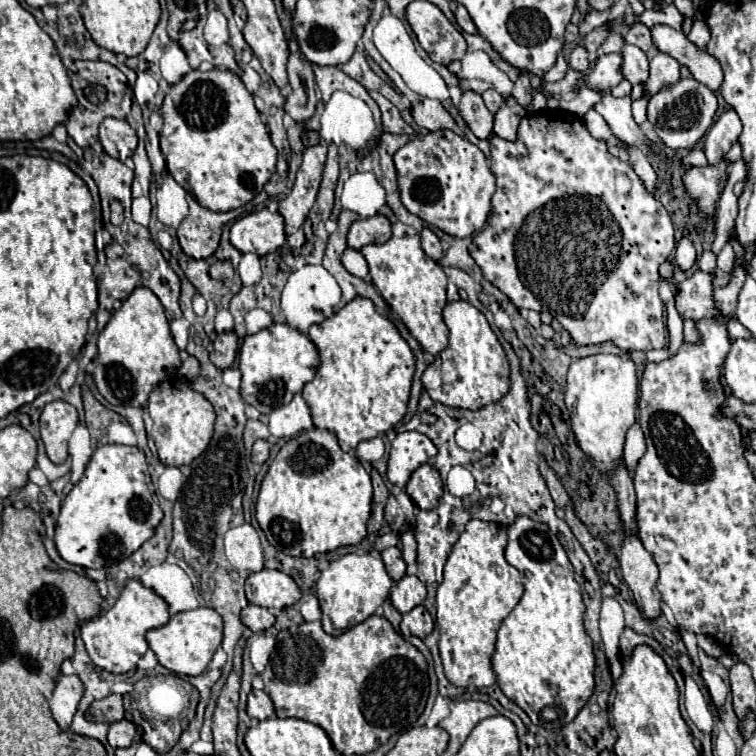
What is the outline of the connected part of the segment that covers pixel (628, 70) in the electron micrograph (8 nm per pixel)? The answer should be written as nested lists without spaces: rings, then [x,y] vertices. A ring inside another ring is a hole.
[[[625,44],[623,50],[623,76],[631,82],[631,84],[645,84],[649,80],[649,58],[647,54],[631,44]]]

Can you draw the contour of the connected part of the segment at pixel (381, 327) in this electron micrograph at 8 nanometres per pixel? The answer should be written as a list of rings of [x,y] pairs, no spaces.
[[[367,298],[351,300],[331,318],[323,320],[321,324],[313,324],[309,328],[309,338],[319,350],[321,364],[317,368],[315,378],[303,386],[303,396],[311,408],[313,424],[317,428],[333,432],[337,436],[339,446],[345,452],[355,450],[361,440],[383,436],[405,416],[411,380],[415,372],[415,356],[407,346],[407,342],[399,336],[395,324],[387,316],[379,314],[371,300]]]

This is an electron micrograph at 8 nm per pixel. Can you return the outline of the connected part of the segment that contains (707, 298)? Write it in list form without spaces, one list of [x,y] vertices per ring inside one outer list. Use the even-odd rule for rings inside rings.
[[[695,270],[687,280],[683,280],[675,292],[675,306],[677,306],[677,312],[681,314],[683,320],[703,320],[705,316],[713,316],[713,290],[711,290],[711,280],[713,280],[713,274],[705,274],[705,272],[699,272]]]

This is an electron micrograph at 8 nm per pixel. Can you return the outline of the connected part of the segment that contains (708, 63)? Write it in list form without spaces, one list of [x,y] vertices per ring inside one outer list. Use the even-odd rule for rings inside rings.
[[[669,26],[651,28],[653,44],[659,52],[673,56],[681,66],[687,66],[693,78],[705,84],[709,90],[717,90],[723,82],[721,64],[717,64],[715,56],[709,56],[707,50],[701,50],[697,44],[689,42],[683,32],[677,32]]]

